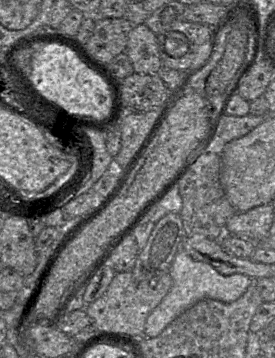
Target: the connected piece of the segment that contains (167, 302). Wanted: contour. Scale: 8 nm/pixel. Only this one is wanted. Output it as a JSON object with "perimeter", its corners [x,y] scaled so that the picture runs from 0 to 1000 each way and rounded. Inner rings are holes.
{"perimeter":[[[669,698],[640,709],[615,763],[625,799],[531,894],[527,939],[538,944],[571,941],[622,899],[727,838],[782,835],[822,846],[862,838],[916,785],[916,777],[887,765],[811,768],[760,735],[702,723]]]}

